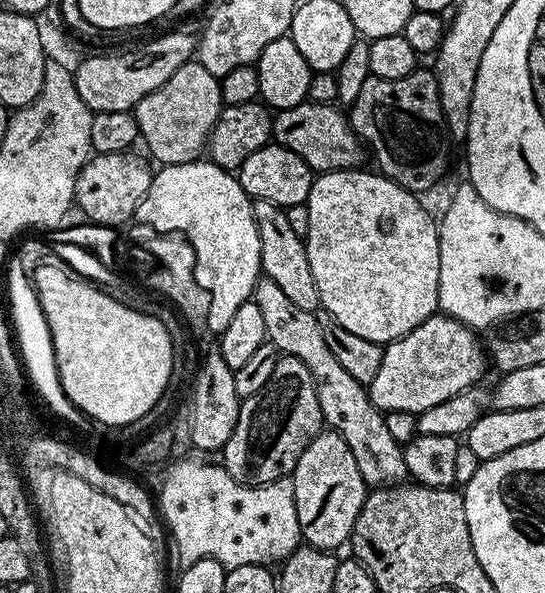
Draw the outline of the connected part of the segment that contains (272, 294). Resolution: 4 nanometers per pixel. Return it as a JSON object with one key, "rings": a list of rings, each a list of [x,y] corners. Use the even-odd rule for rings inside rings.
{"rings":[[[264,275],[258,277],[251,299],[263,314],[268,344],[274,345],[286,357],[294,357],[299,359],[299,363],[307,363],[307,371],[311,371],[311,379],[319,395],[322,422],[332,432],[338,433],[343,443],[347,443],[347,447],[351,447],[351,455],[355,455],[355,464],[358,465],[359,475],[363,475],[366,486],[388,487],[402,484],[409,477],[405,450],[387,432],[385,414],[371,403],[368,388],[361,385],[359,379],[352,377],[327,348],[323,331],[319,331],[317,313],[295,307],[290,297],[271,278]]]}

